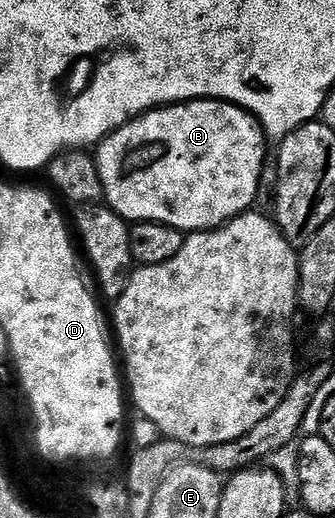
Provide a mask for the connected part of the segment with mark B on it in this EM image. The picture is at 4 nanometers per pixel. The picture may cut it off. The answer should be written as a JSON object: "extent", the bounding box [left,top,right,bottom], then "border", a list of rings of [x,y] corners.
{"extent":[96,99,265,233],"border":[[[194,99],[190,103],[179,103],[161,109],[155,109],[131,119],[120,129],[116,129],[108,138],[103,139],[96,147],[96,158],[100,169],[100,181],[102,182],[102,193],[105,202],[116,214],[131,224],[135,223],[163,223],[172,229],[183,233],[196,231],[214,231],[235,219],[237,215],[243,215],[245,211],[251,210],[256,197],[256,187],[260,182],[261,170],[264,168],[265,137],[258,120],[248,111],[235,107],[232,103],[222,103],[218,99]]]}

